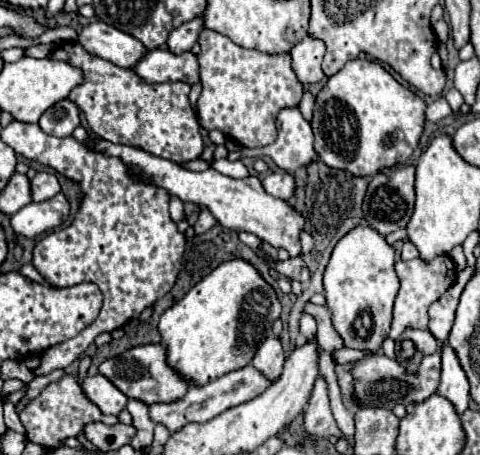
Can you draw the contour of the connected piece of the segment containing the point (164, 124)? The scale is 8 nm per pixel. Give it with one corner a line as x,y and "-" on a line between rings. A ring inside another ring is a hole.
64,43
52,57
68,59
80,65
86,75
86,83
72,89
70,101
84,111
86,121
94,135
130,147
140,147
156,157
164,157
174,163
192,161
202,155
204,143
200,125
190,105
190,85
182,81
146,83
131,69
120,69
110,61
94,57
80,43

